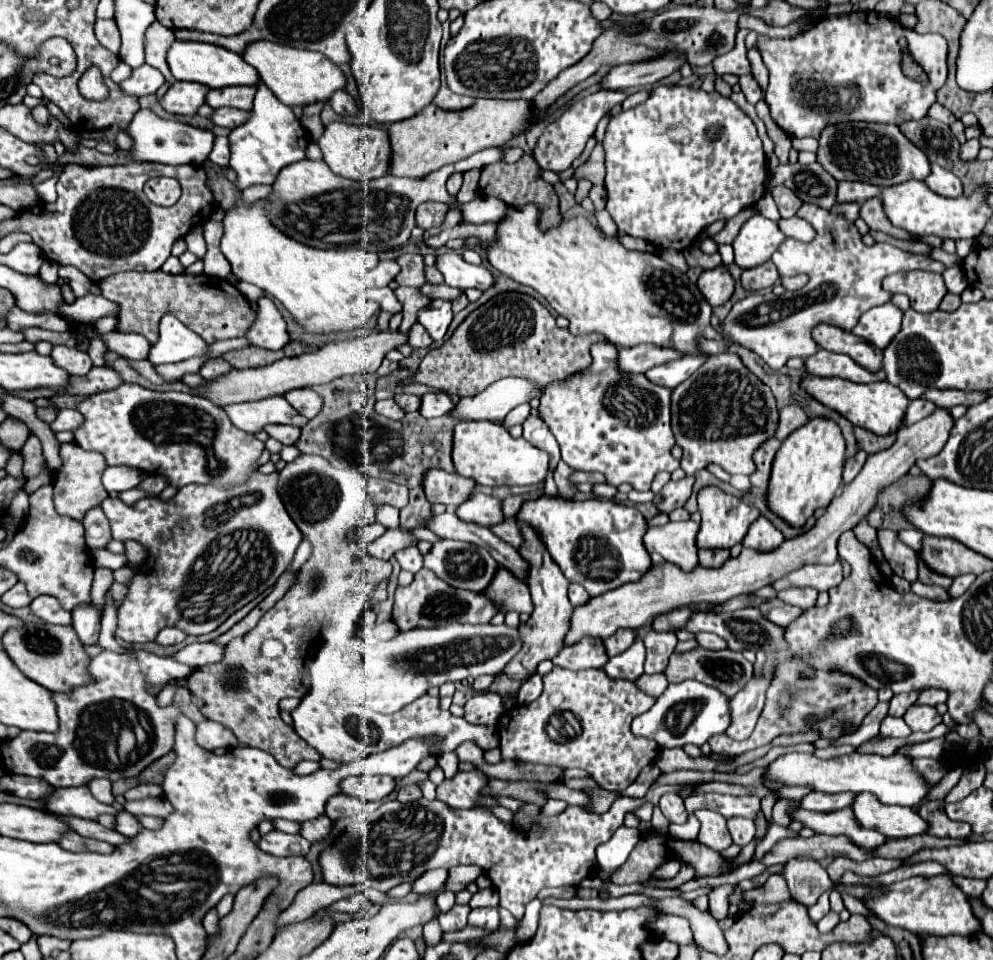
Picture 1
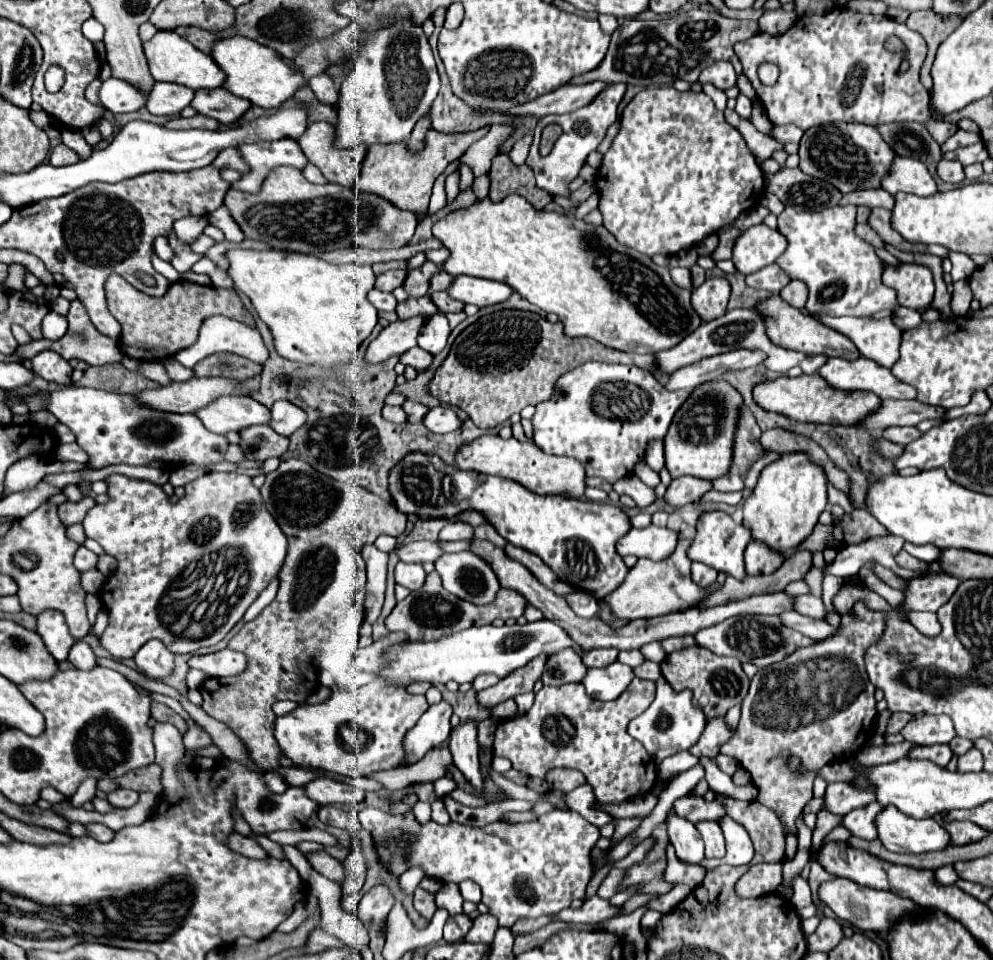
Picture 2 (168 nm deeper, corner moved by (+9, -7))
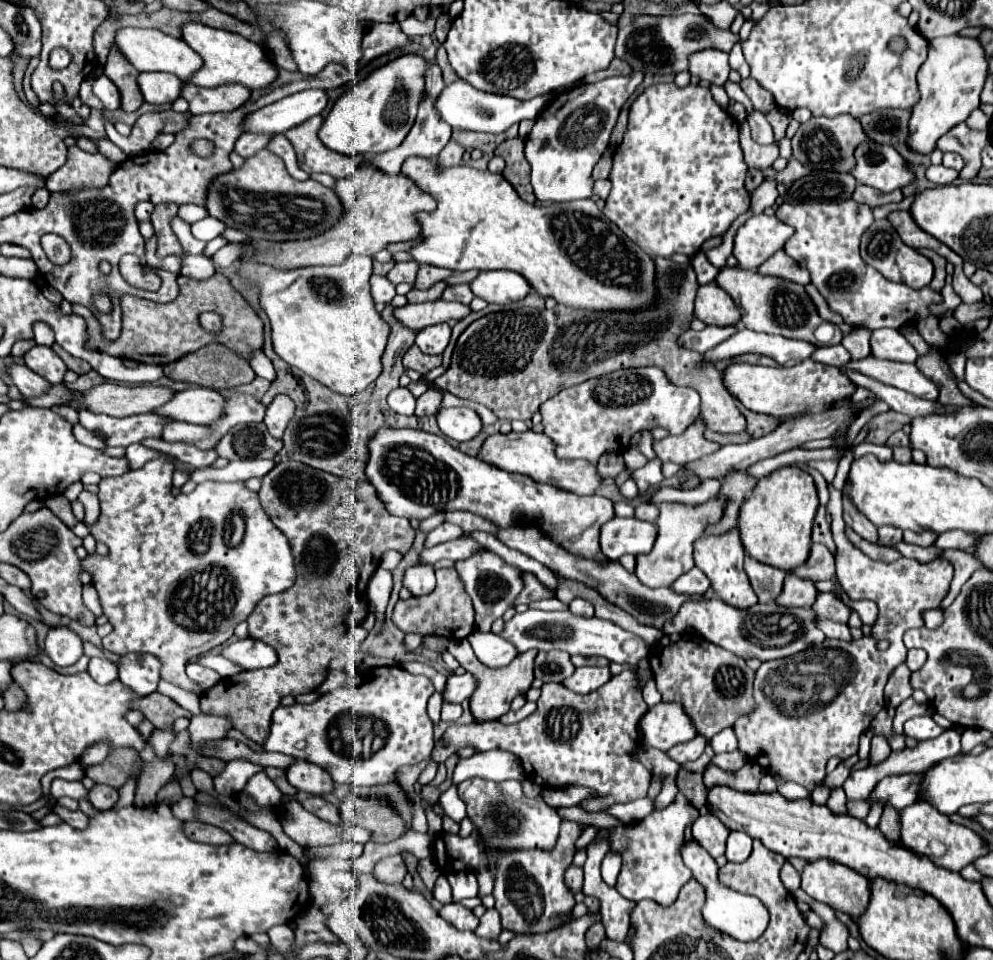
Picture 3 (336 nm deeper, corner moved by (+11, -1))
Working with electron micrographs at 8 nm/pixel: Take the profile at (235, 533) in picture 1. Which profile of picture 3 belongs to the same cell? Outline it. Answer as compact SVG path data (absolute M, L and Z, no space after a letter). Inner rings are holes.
M154 459L154 461L148 461L142 469L136 469L136 471L126 471L124 475L118 475L118 477L104 477L100 481L100 491L98 491L98 499L100 499L100 517L96 523L88 525L90 529L90 535L98 541L98 543L104 543L110 553L108 557L100 557L100 555L94 555L94 557L86 557L82 559L82 569L88 571L92 575L92 585L96 587L98 591L98 599L100 599L100 605L102 605L102 613L108 617L108 621L112 623L112 633L106 635L102 639L102 647L104 651L110 651L110 653L116 653L116 655L128 655L128 653L152 653L156 657L160 657L160 661L164 663L162 671L160 671L160 677L186 689L186 691L192 691L196 695L200 695L200 687L188 679L184 675L184 665L210 651L212 647L216 645L222 645L224 641L228 641L236 629L236 625L240 621L246 621L246 617L252 613L252 609L256 607L256 603L266 597L266 595L272 595L272 593L280 593L284 589L288 589L292 583L294 583L294 559L290 555L290 543L288 539L282 535L282 531L278 531L278 527L270 521L270 517L266 515L266 511L262 509L260 505L260 499L258 499L258 493L250 491L246 487L244 481L232 481L232 483L224 483L224 481L204 481L204 483L198 483L196 489L190 493L190 495L178 495L174 497L172 491L170 491L170 485L172 485L172 463L166 461L166 459ZM236 521L242 521L244 523L244 535L240 539L240 543L234 543L232 541L232 533L234 533L234 523Z

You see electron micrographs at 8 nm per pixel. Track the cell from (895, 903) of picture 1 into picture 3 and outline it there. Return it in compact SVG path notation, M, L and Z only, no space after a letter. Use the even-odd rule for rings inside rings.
M820 859L806 865L806 869L802 871L802 889L812 899L830 905L834 911L850 915L852 919L858 919L870 903L870 881L858 875L856 871L852 871L850 867L842 867L840 863L834 863L828 859Z

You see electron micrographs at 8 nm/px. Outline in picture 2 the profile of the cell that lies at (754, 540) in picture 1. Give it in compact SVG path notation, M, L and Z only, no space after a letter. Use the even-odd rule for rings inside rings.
M752 541L746 547L744 559L746 559L746 575L752 575L752 577L774 573L784 563L780 553L768 551L768 547L764 547L764 543L758 543L758 541Z

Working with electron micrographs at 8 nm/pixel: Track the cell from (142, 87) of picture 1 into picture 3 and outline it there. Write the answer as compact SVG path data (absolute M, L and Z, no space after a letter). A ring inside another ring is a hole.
M100 75L96 81L94 81L94 95L102 101L104 109L118 109L120 107L120 99L118 99L118 91L114 87L114 83L110 83L110 79L106 75Z

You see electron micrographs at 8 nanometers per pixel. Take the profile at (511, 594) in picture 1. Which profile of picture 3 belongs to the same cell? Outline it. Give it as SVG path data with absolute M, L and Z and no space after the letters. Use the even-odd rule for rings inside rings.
M556 597L546 599L546 601L532 601L530 609L542 609L542 611L554 611L554 609L568 609L566 605L562 605Z

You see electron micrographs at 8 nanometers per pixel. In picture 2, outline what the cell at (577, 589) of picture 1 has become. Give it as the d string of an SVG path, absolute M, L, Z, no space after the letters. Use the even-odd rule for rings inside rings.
M574 591L566 597L566 601L578 617L590 619L590 617L598 615L598 601L588 591Z

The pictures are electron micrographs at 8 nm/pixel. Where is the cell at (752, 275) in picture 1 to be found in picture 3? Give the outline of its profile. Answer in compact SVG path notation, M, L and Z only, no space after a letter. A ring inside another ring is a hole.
M782 249L776 251L766 263L762 263L758 267L758 273L760 275L766 275L766 277L788 279L788 281L794 281L794 283L800 283L800 285L810 283L808 271L802 269L794 259L790 259Z

